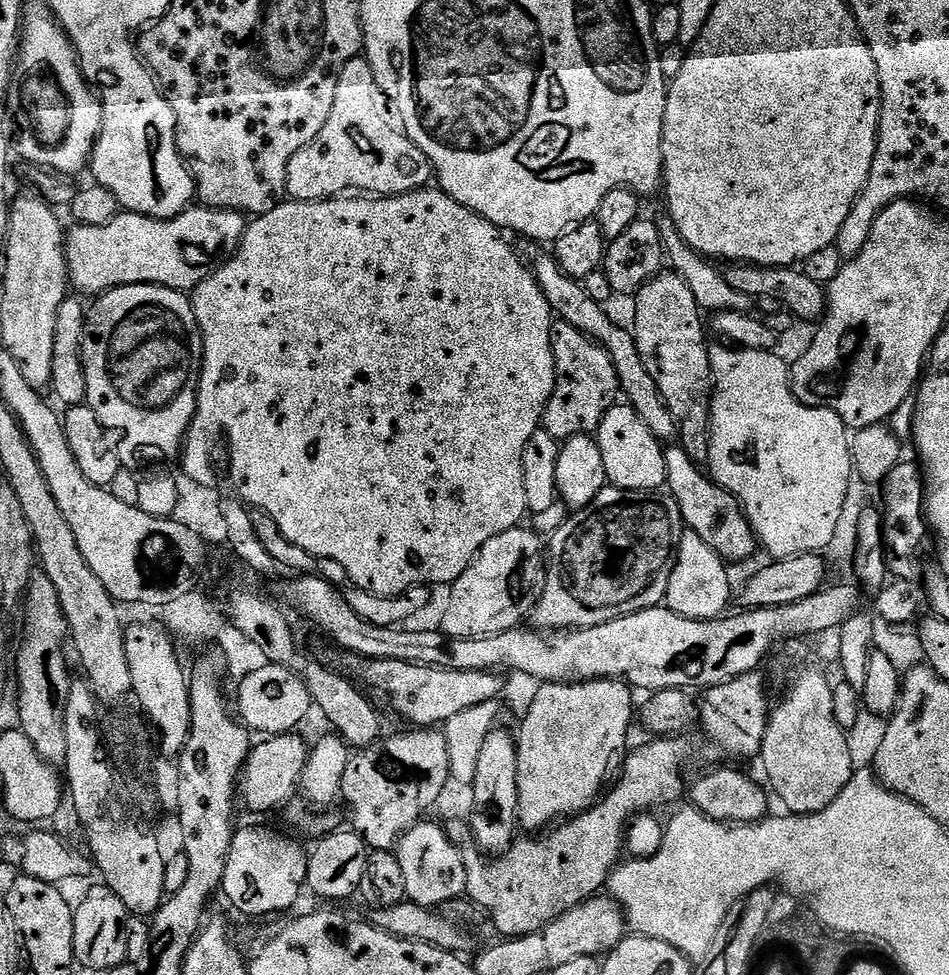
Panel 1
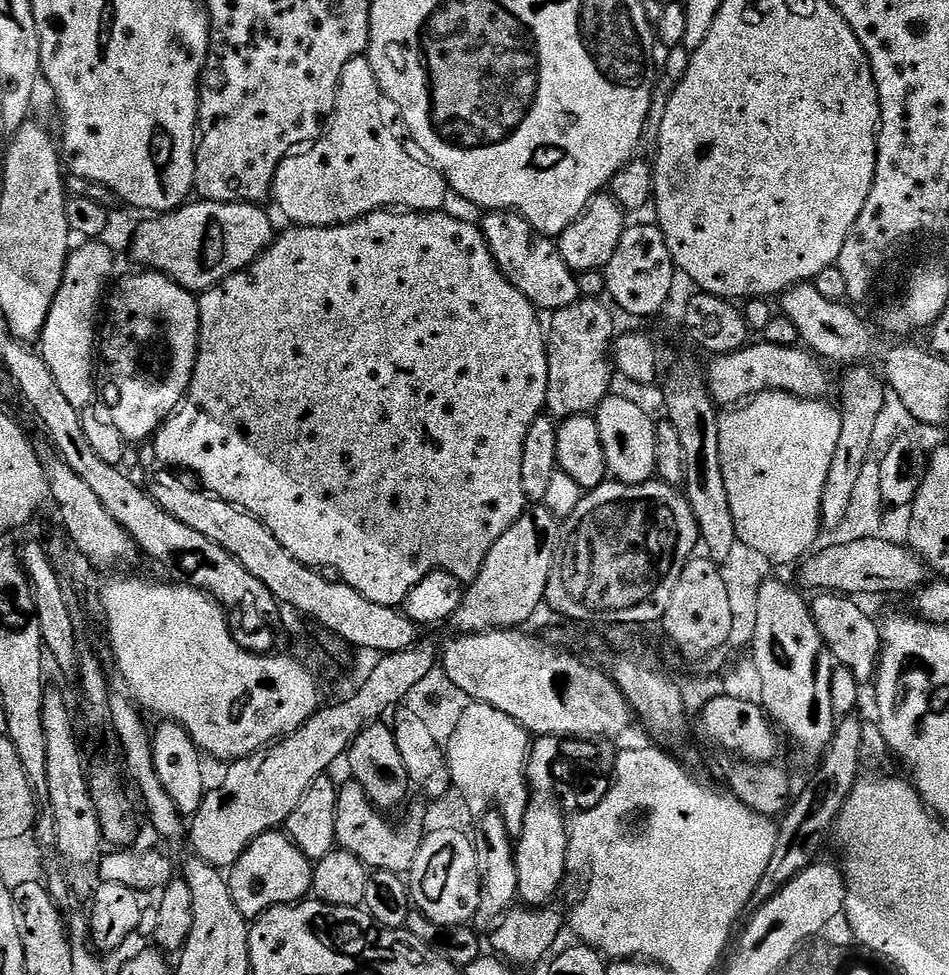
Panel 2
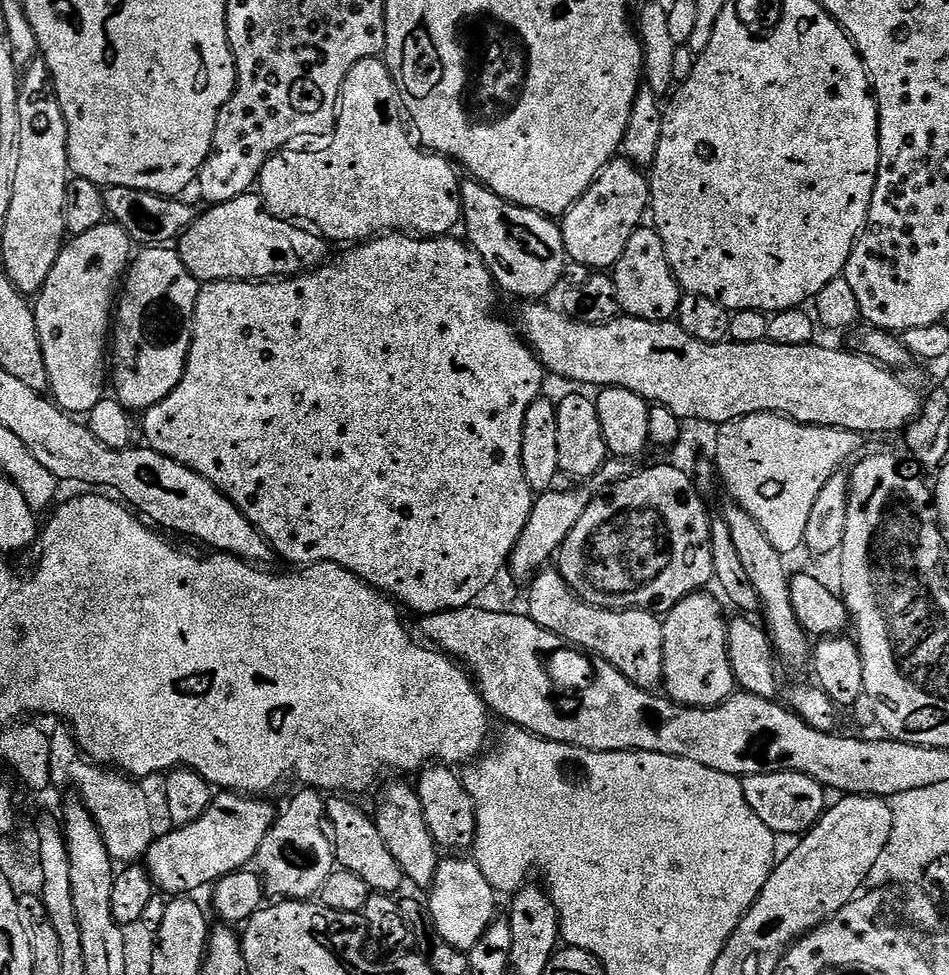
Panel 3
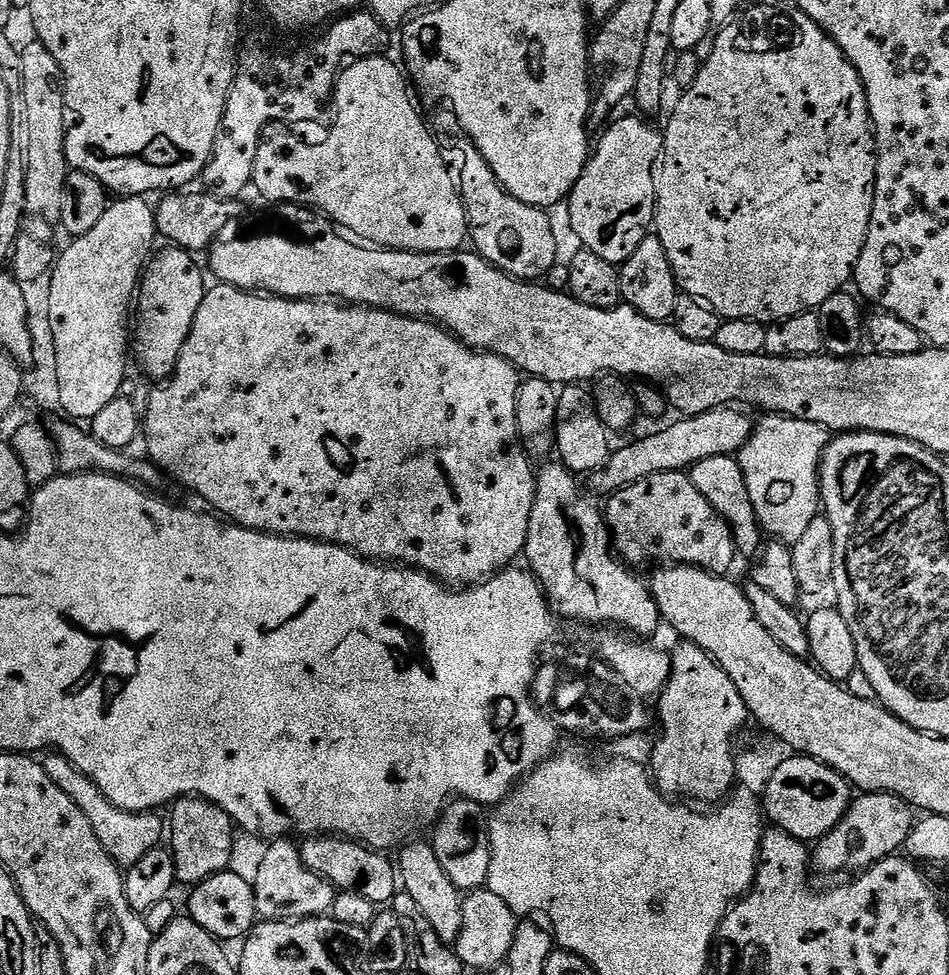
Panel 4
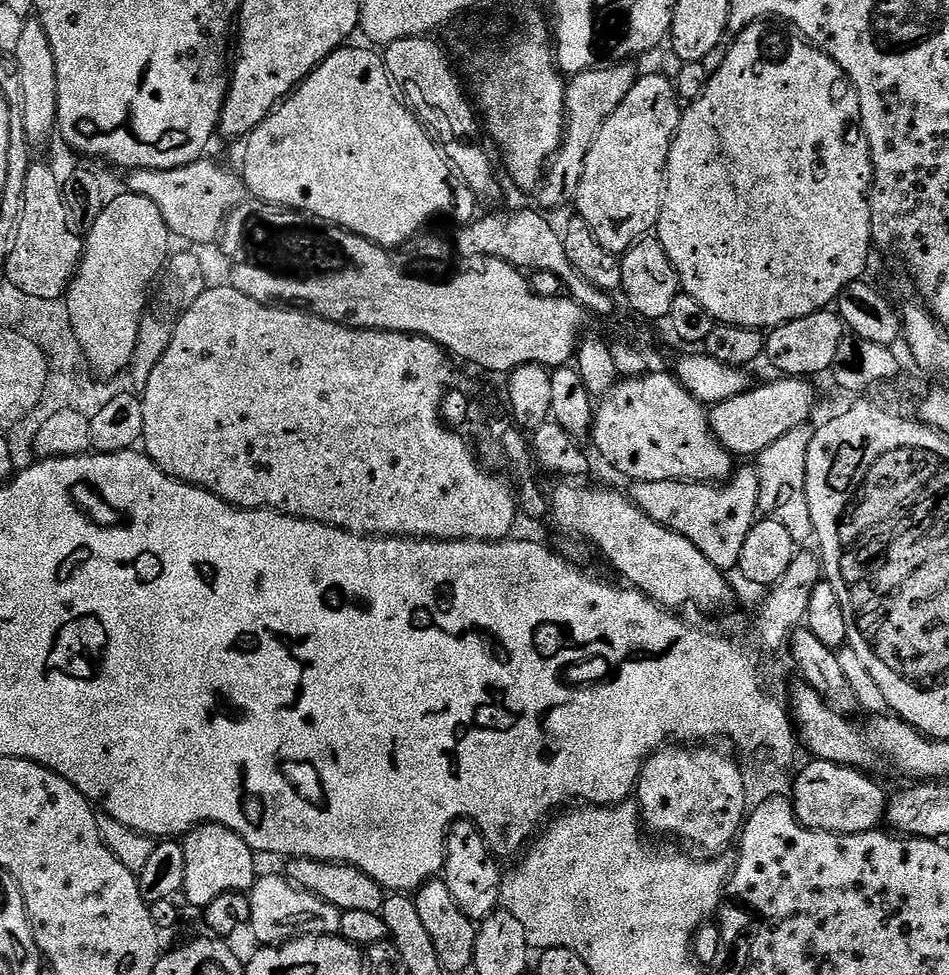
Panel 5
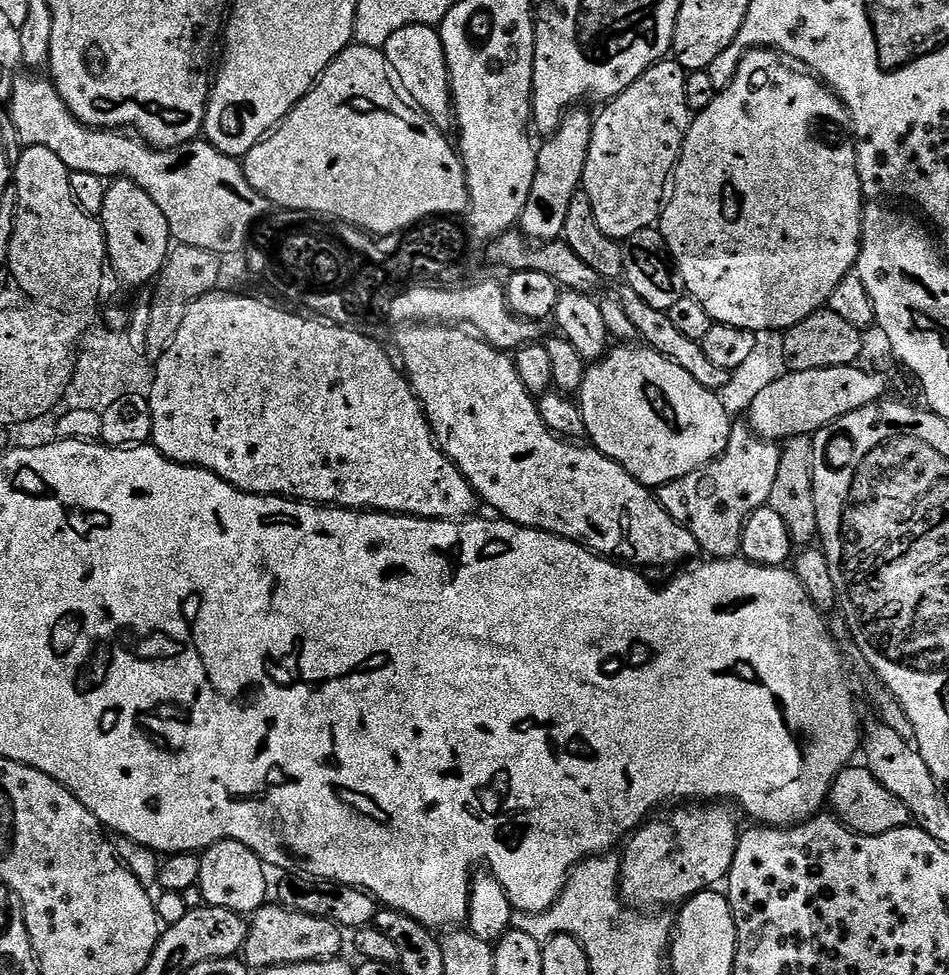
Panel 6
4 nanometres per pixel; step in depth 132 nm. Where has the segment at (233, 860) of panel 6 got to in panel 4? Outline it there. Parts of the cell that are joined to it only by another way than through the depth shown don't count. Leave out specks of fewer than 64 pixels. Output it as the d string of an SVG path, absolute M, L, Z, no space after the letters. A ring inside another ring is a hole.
M181 796L171 805L170 811L170 847L172 857L176 859L177 881L181 885L195 886L219 872L229 871L231 864L228 863L232 860L232 847L236 844L235 834L237 835L230 814L226 814L226 810L222 810L220 805L200 796Z

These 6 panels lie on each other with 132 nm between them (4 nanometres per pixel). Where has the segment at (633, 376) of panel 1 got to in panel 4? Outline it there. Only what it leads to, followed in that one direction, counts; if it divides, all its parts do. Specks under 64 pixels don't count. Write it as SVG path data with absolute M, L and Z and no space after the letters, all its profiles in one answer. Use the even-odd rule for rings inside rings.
M460 138L456 144L456 157L453 160L451 157L450 164L453 169L460 168L458 187L468 219L471 247L487 264L492 264L515 280L536 282L544 278L557 263L547 211L530 206L509 194L496 181L494 170L490 170L486 158L482 158L470 139Z

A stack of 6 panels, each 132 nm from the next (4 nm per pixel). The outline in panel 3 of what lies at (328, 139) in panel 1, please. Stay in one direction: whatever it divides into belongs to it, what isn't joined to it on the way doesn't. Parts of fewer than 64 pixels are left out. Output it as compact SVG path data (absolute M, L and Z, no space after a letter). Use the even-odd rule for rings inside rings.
M373 58L355 64L344 82L338 104L338 117L329 148L314 154L275 154L264 164L258 192L268 211L273 216L293 222L317 224L312 226L325 237L333 236L336 240L367 242L397 230L404 234L419 234L424 238L449 235L452 227L455 224L457 227L462 220L461 177L456 177L457 169L445 157L425 154L412 145L404 129L405 119L402 117L402 102L396 83L383 59Z

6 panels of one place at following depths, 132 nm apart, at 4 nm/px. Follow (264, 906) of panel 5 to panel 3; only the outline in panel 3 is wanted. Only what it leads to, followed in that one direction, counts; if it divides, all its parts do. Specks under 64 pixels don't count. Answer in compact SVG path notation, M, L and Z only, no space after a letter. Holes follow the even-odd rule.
M307 786L285 806L262 838L254 861L255 871L263 881L263 891L272 898L307 900L319 897L326 878L336 871L336 846L326 827L326 800L317 789Z

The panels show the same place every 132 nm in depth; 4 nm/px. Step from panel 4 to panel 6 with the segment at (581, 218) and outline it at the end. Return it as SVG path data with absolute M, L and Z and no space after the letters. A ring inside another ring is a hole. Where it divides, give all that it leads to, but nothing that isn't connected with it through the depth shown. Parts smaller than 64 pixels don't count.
M660 60L650 66L650 70L646 70L646 74L634 81L621 96L611 101L601 116L595 117L594 146L586 158L582 192L590 198L590 206L594 206L594 218L598 218L602 234L606 234L611 240L626 242L631 236L638 234L638 230L651 228L660 219L666 189L673 179L676 163L680 161L684 136L694 115L687 105L688 75L676 60Z

